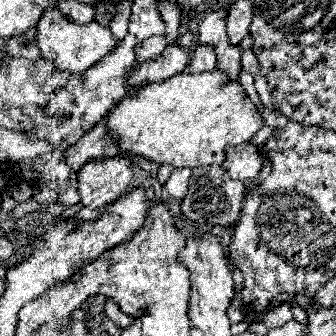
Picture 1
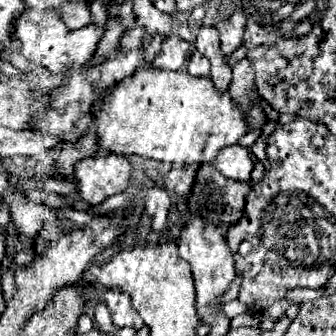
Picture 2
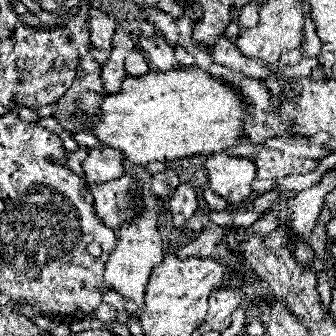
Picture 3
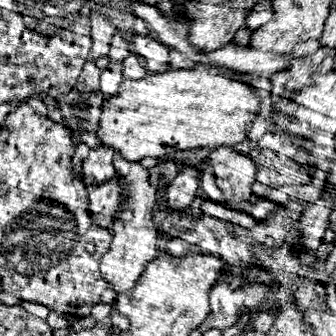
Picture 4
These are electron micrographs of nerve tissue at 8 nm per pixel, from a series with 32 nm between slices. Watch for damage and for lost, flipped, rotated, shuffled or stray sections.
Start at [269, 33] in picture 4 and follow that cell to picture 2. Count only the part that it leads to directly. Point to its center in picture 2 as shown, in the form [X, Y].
[45, 41]

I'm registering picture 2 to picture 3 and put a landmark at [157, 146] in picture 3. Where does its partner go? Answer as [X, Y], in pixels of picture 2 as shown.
[182, 146]

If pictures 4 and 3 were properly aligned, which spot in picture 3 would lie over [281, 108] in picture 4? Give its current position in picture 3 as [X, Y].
[284, 114]

